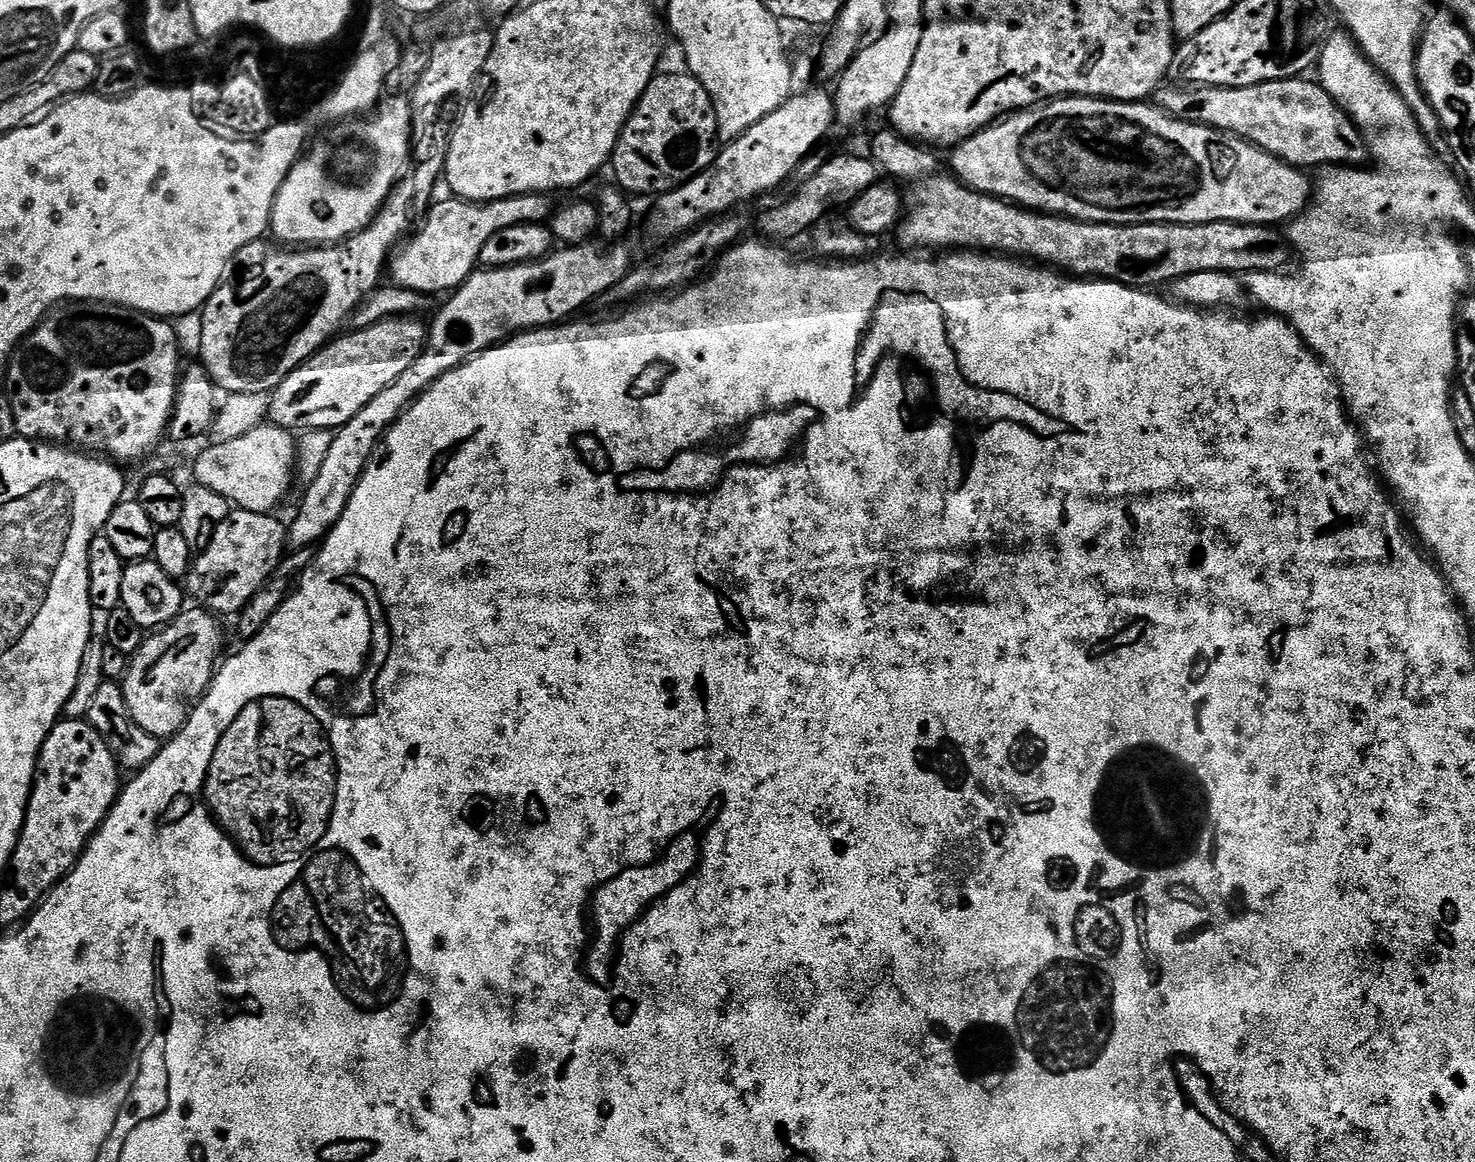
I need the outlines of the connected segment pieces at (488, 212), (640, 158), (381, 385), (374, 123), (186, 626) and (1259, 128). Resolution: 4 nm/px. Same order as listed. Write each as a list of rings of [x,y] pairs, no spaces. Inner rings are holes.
[[[543,192],[498,198],[485,204],[447,199],[437,199],[423,217],[424,225],[420,224],[391,253],[386,272],[389,277],[392,275],[391,283],[395,287],[409,288],[425,294],[451,293],[477,271],[482,246],[486,246],[486,242],[489,238],[494,238],[494,234],[506,230],[509,226],[544,224],[551,221],[554,211],[553,197]]]
[[[687,71],[668,72],[653,76],[650,86],[642,94],[642,98],[632,111],[632,117],[626,122],[622,134],[610,157],[610,168],[616,171],[615,183],[625,193],[637,192],[640,196],[655,197],[662,192],[669,192],[702,174],[714,162],[718,151],[716,134],[716,111],[712,105],[706,86],[702,86],[699,78]]]
[[[396,316],[392,320],[383,320],[369,328],[357,332],[349,331],[348,336],[340,334],[331,342],[324,345],[320,351],[287,376],[285,380],[271,393],[271,423],[286,429],[293,434],[305,432],[329,431],[346,426],[366,402],[370,402],[386,390],[402,373],[414,363],[414,358],[422,354],[424,344],[428,340],[428,328],[423,324],[423,319],[411,316]]]
[[[388,99],[363,118],[336,122],[325,136],[315,137],[297,160],[272,207],[270,232],[284,243],[281,245],[331,246],[372,225],[372,219],[405,175],[408,144],[413,143],[413,109],[409,101]]]
[[[199,606],[189,607],[171,624],[153,631],[145,639],[143,646],[129,659],[128,673],[122,681],[122,704],[132,723],[138,725],[147,736],[171,738],[178,735],[196,703],[204,697],[209,684],[212,683],[214,669],[221,659],[220,643],[223,642],[224,636],[220,633],[219,622],[221,623],[213,613]]]
[[[1308,79],[1275,80],[1245,88],[1164,86],[1155,93],[1154,103],[1176,120],[1204,124],[1207,128],[1217,128],[1219,132],[1238,136],[1255,148],[1301,170],[1319,169],[1321,166],[1367,165],[1370,153],[1363,131],[1341,110],[1338,102],[1330,98],[1320,83]]]

